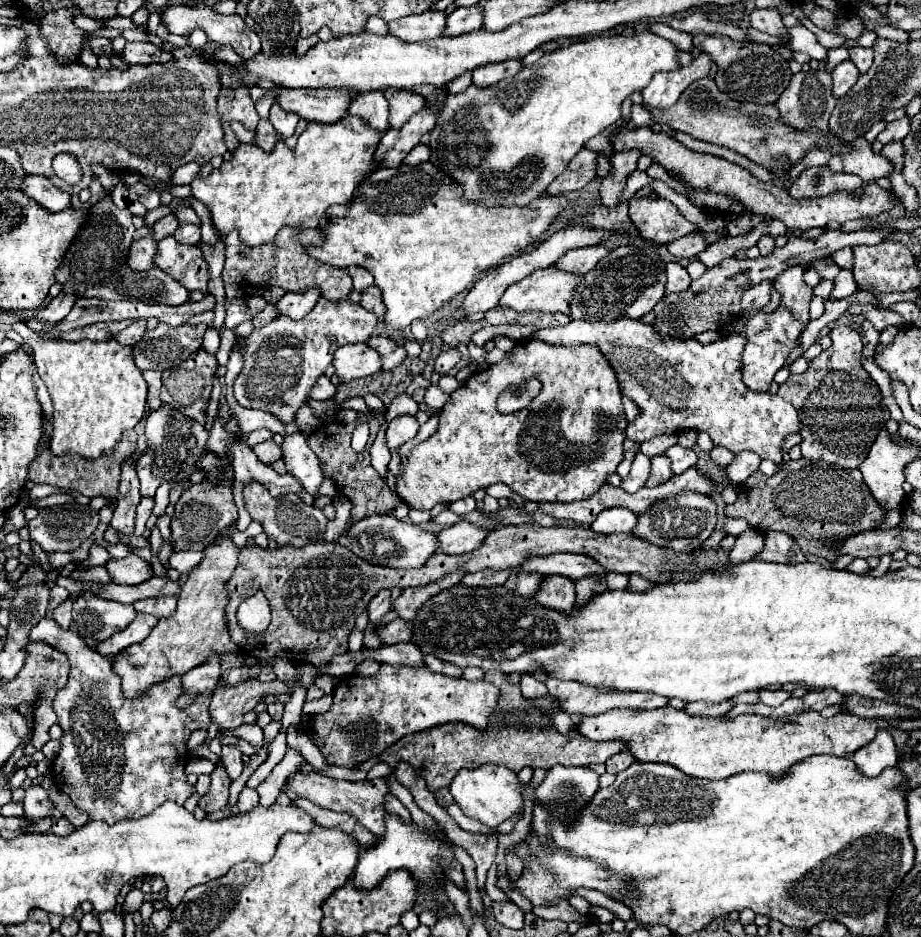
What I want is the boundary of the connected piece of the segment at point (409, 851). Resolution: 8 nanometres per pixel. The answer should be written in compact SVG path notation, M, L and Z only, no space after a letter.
M387 813L385 825L387 825L385 837L379 839L371 849L365 849L365 851L361 853L361 857L359 857L357 871L355 871L355 883L357 883L357 887L371 889L371 887L375 887L389 871L401 869L401 867L409 869L411 875L413 875L417 881L425 881L425 883L429 883L429 885L437 885L435 879L445 873L445 871L443 871L443 863L455 861L451 843L435 839L433 835L429 835L427 831L423 831L421 827L417 827L415 823L407 825L407 823L403 823L397 815L391 815L391 813Z

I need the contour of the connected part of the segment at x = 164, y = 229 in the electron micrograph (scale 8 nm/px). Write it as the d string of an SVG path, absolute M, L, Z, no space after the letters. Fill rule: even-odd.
M169 213L167 217L159 219L159 221L153 225L153 231L155 231L155 241L161 241L163 237L173 235L173 233L177 231L177 227L179 227L179 221L177 221L175 213Z

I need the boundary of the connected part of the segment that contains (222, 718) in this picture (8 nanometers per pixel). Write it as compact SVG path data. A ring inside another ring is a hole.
M255 679L243 681L239 685L227 685L227 687L217 687L213 691L211 699L211 719L219 727L233 729L241 725L241 717L251 711L263 695L273 695L273 693L289 693L281 681L269 681L261 683Z

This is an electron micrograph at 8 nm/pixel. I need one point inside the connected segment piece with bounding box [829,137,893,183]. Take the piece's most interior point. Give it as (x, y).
(861, 161)

